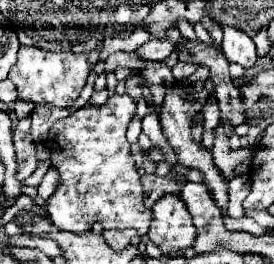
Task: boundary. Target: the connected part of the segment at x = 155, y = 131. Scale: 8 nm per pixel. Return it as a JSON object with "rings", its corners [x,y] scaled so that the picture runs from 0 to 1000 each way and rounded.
{"rings":[[[533,428],[533,443],[518,451],[518,496],[547,519],[555,549],[577,549],[606,595],[613,617],[642,625],[642,587],[635,587],[635,564],[620,557],[620,542],[606,534],[599,504],[591,504],[591,481],[584,481],[584,458],[577,458],[577,436],[569,428]]]}

